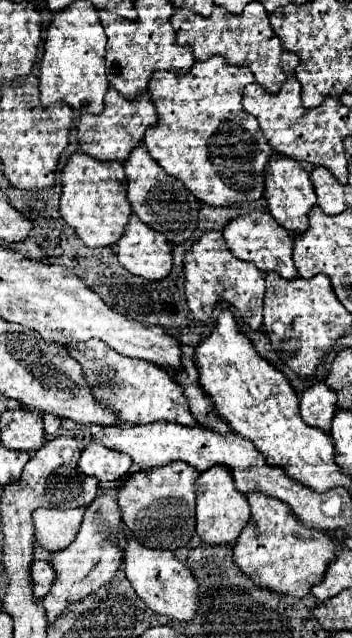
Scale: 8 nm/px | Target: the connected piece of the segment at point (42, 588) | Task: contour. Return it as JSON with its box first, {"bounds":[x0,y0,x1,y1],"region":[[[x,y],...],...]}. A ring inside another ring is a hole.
{"bounds":[31,561,55,599],"region":[[[33,561],[31,563],[31,581],[33,581],[33,595],[35,599],[41,599],[49,593],[53,585],[55,571],[51,569],[49,561]]]}

